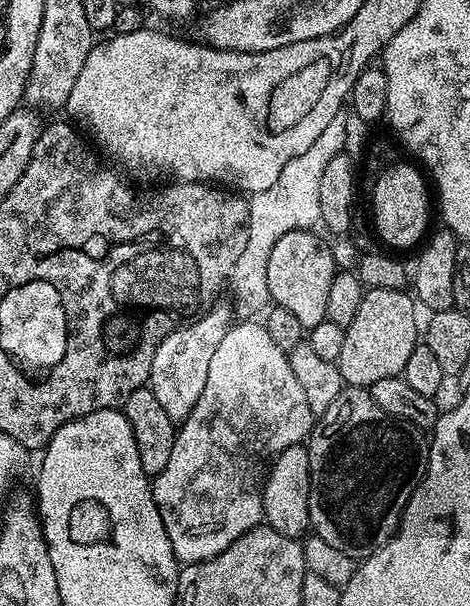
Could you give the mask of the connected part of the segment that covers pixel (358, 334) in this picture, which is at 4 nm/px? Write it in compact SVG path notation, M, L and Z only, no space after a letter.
M406 289L367 290L364 293L357 316L353 316L353 324L345 327L345 341L337 363L348 387L370 388L377 384L377 380L402 375L413 348L421 342L421 327L415 319L416 311L416 299Z

